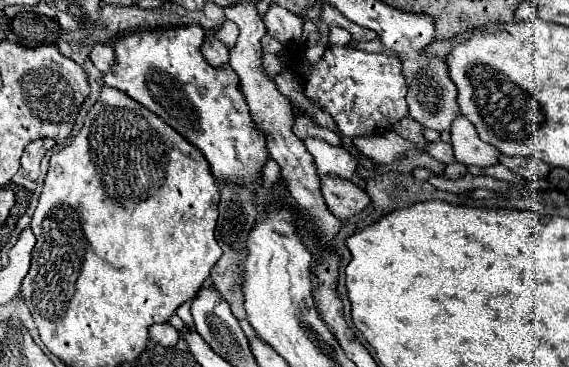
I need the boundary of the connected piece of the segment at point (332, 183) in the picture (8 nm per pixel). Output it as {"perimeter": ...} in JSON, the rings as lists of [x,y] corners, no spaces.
{"perimeter":[[[322,176],[320,180],[322,180],[322,194],[326,200],[326,206],[340,220],[354,216],[356,212],[364,210],[370,202],[368,194],[356,184],[352,184],[350,180],[330,178],[330,176]]]}

